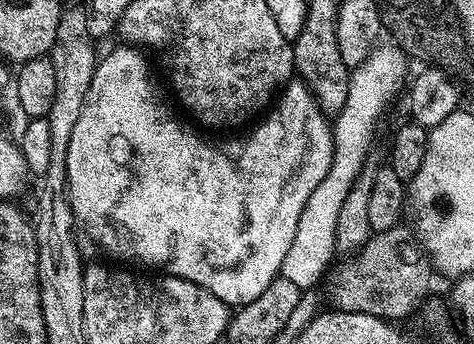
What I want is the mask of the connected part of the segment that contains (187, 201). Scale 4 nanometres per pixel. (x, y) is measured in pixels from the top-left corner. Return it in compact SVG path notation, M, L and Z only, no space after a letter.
M132 44L120 45L124 46L114 47L105 58L103 55L97 61L96 71L86 92L86 100L82 104L82 112L78 112L78 120L70 132L64 161L64 181L73 223L78 227L79 233L81 230L90 241L97 242L106 253L113 254L116 258L141 262L144 266L157 266L157 271L190 280L214 292L214 296L218 296L218 300L222 300L230 308L250 304L250 300L262 296L262 292L266 292L266 288L270 288L270 284L278 277L282 260L286 260L286 251L289 250L290 244L294 244L298 216L302 216L300 194L288 194L288 182L284 182L284 178L288 178L288 174L296 170L296 162L300 162L300 98L304 98L307 83L303 80L289 81L275 99L274 105L267 111L269 114L245 138L232 138L229 142L220 143L207 142L202 135L191 134L178 119L171 118L172 110L164 103L164 98L160 95L147 64L144 63L145 51Z

